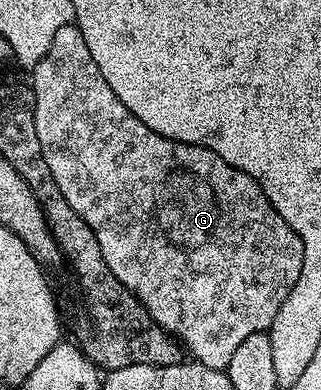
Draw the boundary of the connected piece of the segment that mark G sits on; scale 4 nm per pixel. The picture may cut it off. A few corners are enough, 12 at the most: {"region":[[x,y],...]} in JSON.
{"region":[[71,22],[36,138],[108,270],[195,361],[304,266],[262,187],[156,134]]}

